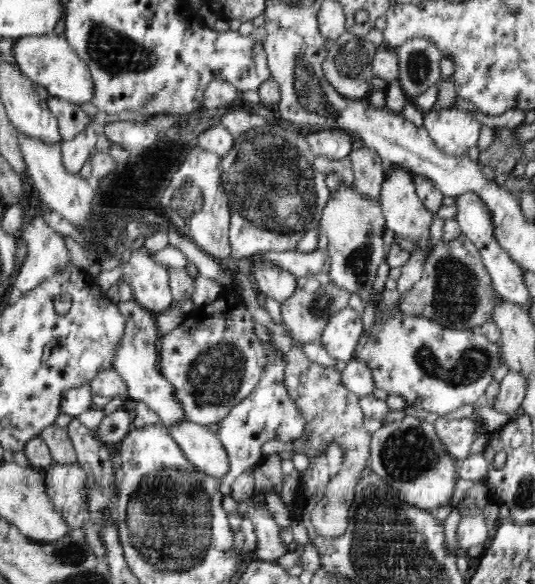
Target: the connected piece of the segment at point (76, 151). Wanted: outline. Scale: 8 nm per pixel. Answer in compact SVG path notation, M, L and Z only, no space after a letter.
M92 118L89 126L84 128L78 136L61 142L62 163L66 171L78 174L84 161L91 155L90 152L96 146L96 140L100 138L100 132L103 132L100 118Z

